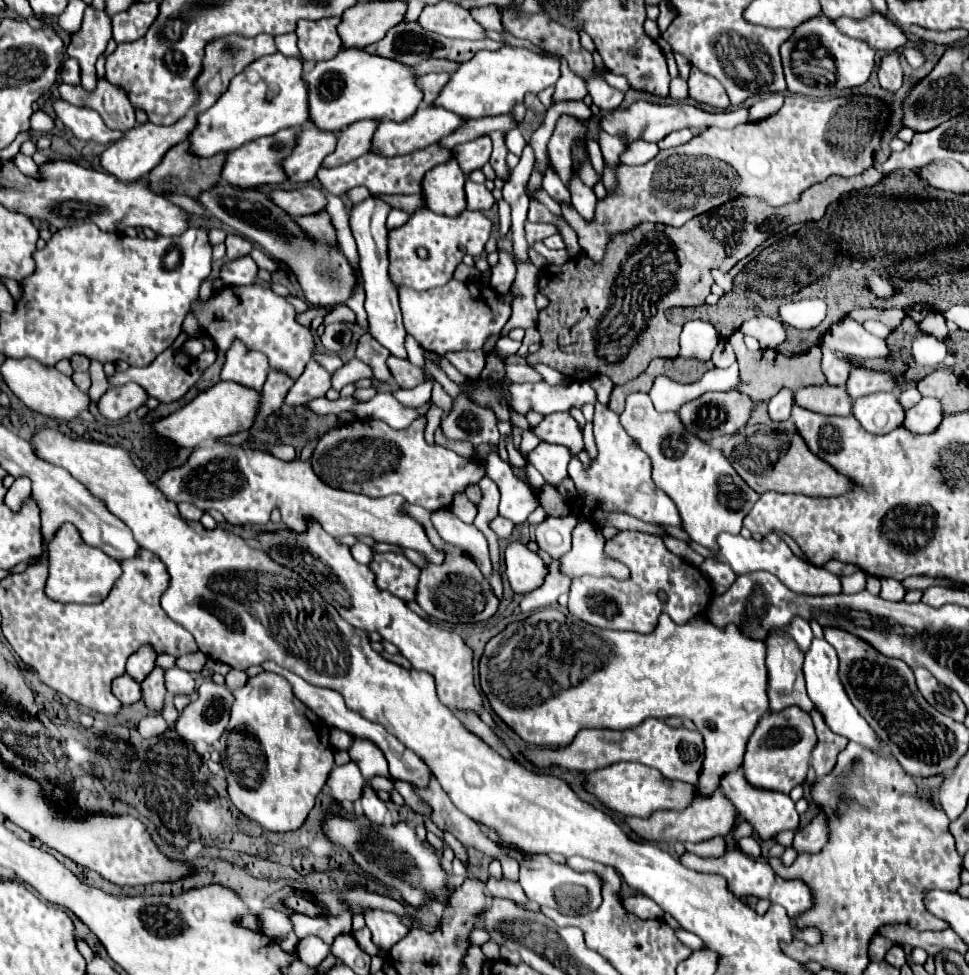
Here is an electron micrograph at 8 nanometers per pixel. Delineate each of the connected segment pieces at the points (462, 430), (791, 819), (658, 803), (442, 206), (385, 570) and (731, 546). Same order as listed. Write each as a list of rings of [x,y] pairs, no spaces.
[[[464,392],[454,400],[454,408],[442,420],[440,428],[444,430],[444,436],[452,440],[468,440],[472,444],[498,446],[500,438],[492,410],[470,402]]]
[[[738,768],[736,772],[724,776],[722,782],[720,782],[720,788],[722,788],[724,796],[736,806],[738,818],[746,820],[746,822],[754,828],[754,834],[756,834],[760,840],[770,840],[770,838],[774,838],[778,832],[784,832],[784,830],[792,830],[792,832],[798,830],[798,812],[796,812],[794,802],[790,800],[790,796],[788,796],[788,794],[780,794],[780,792],[758,790],[758,788],[750,786],[750,784],[744,780],[740,768]]]
[[[616,762],[608,768],[600,768],[592,774],[586,774],[582,788],[596,796],[608,810],[622,816],[638,816],[650,818],[658,810],[682,810],[694,798],[694,786],[684,782],[670,782],[658,770],[636,762]]]
[[[456,160],[432,168],[424,176],[422,192],[426,194],[426,208],[436,214],[456,216],[466,210],[464,176]]]
[[[396,552],[375,553],[369,567],[376,576],[378,588],[388,590],[404,602],[414,600],[420,568],[406,556]]]
[[[720,534],[718,536],[718,544],[720,544],[720,554],[722,558],[730,564],[730,568],[736,574],[748,574],[748,572],[756,572],[756,570],[766,570],[770,574],[774,574],[776,578],[780,578],[780,582],[784,582],[784,586],[788,586],[788,590],[796,592],[796,594],[838,594],[840,592],[840,578],[832,572],[828,572],[826,568],[814,566],[806,560],[802,560],[800,556],[796,556],[790,546],[778,536],[778,534],[768,534],[762,540],[746,540],[742,536],[732,536],[732,534]]]

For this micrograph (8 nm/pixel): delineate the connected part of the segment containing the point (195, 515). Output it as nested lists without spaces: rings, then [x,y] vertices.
[[[182,502],[182,504],[178,504],[178,510],[180,510],[180,514],[182,514],[182,518],[184,520],[200,520],[202,518],[202,510],[200,508],[196,508],[196,506],[192,506],[192,504],[188,504],[188,502]]]

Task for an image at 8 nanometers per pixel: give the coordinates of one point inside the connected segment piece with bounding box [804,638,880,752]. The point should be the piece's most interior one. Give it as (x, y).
(824, 687)

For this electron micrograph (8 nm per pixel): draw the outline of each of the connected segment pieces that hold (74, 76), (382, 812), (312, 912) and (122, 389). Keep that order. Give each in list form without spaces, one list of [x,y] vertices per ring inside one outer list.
[[[68,58],[68,60],[62,64],[60,78],[62,78],[62,82],[66,82],[66,84],[78,84],[78,82],[80,82],[80,64],[78,64],[76,60]]]
[[[366,786],[364,794],[362,794],[362,810],[364,810],[364,816],[372,824],[382,826],[386,822],[386,804],[374,794],[374,790],[370,786]]]
[[[288,898],[284,900],[284,906],[298,912],[298,914],[304,914],[304,916],[324,916],[324,908],[312,900],[306,900],[306,898]]]
[[[130,382],[124,386],[110,386],[98,402],[98,412],[104,418],[116,422],[128,416],[128,412],[138,410],[146,400],[148,400],[148,394],[140,390],[138,384]]]

